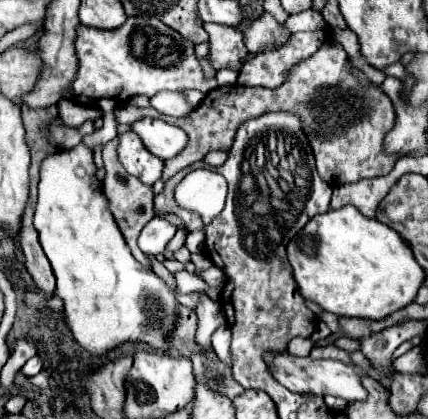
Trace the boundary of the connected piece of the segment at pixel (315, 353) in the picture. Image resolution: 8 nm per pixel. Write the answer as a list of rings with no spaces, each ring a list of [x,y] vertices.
[[[332,345],[332,347],[314,347],[310,355],[312,355],[314,359],[340,359],[340,361],[352,365],[350,355],[348,355],[346,351],[342,351],[342,349],[338,349],[336,345]]]

